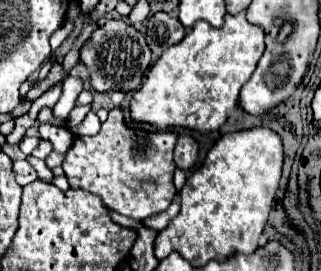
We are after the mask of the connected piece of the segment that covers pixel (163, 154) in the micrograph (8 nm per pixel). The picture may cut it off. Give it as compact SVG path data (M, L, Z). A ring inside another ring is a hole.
M113 108L95 136L77 136L65 154L63 170L71 188L81 188L101 196L115 212L133 220L145 220L169 208L177 194L173 186L175 132L145 132L127 128L121 108Z

